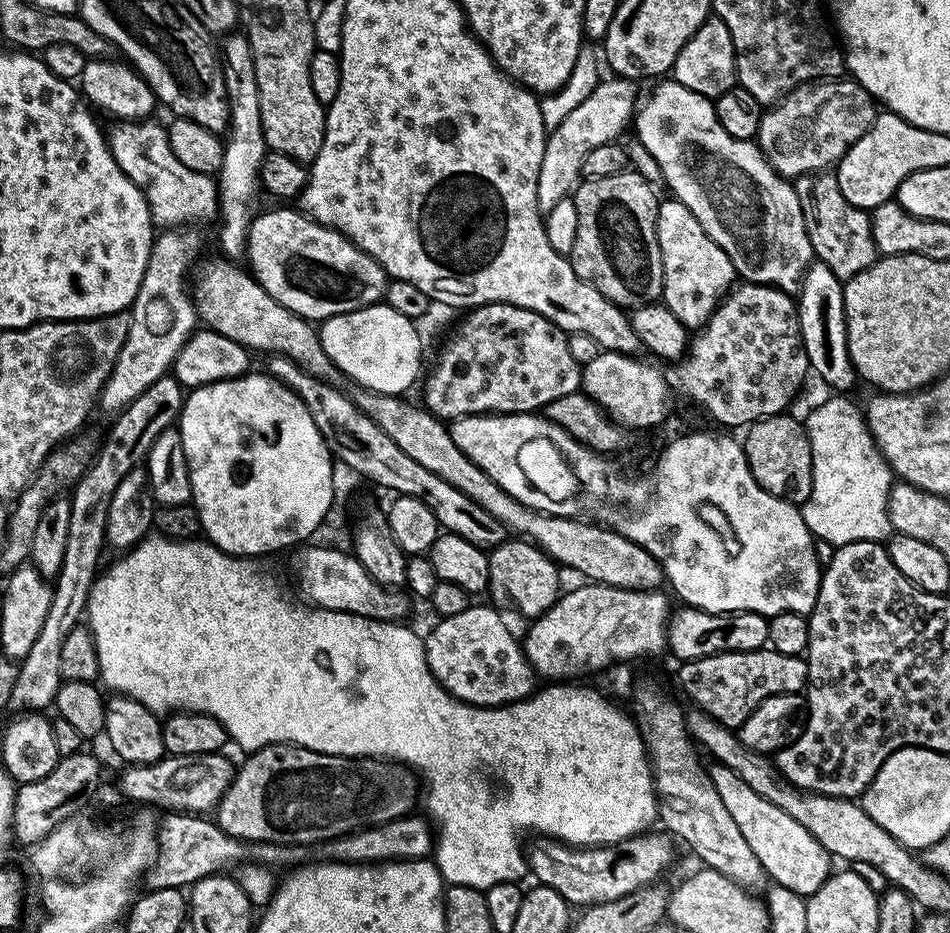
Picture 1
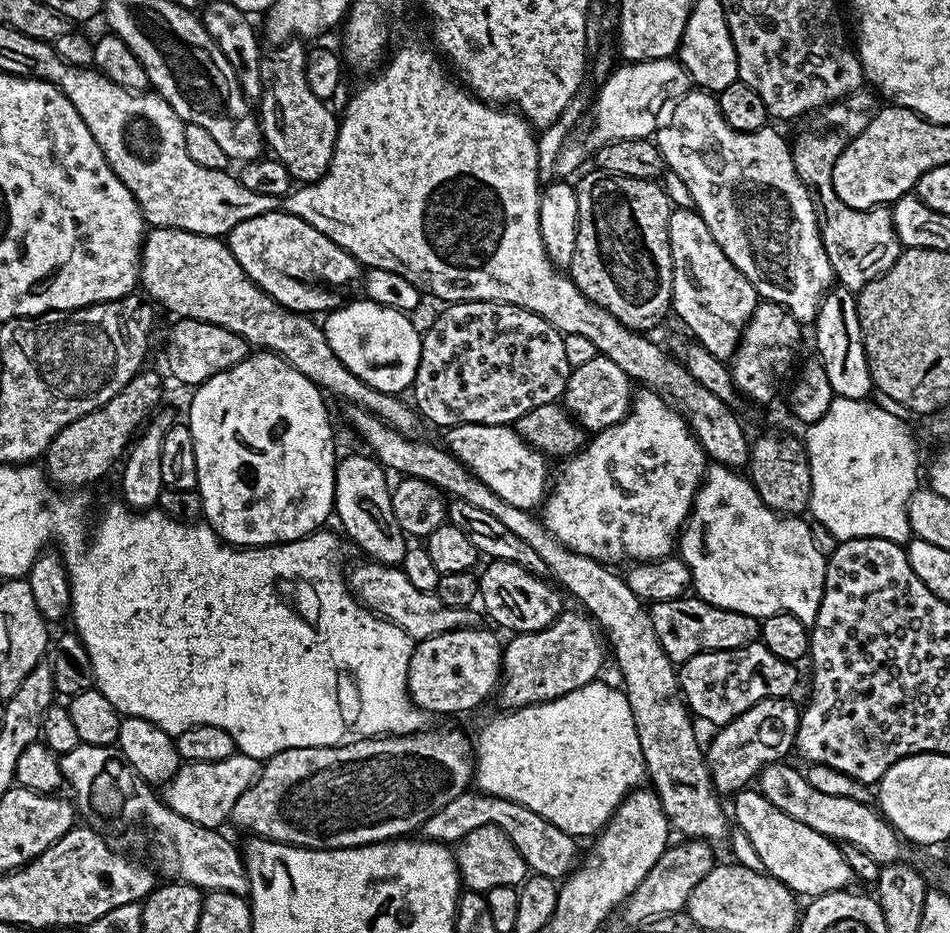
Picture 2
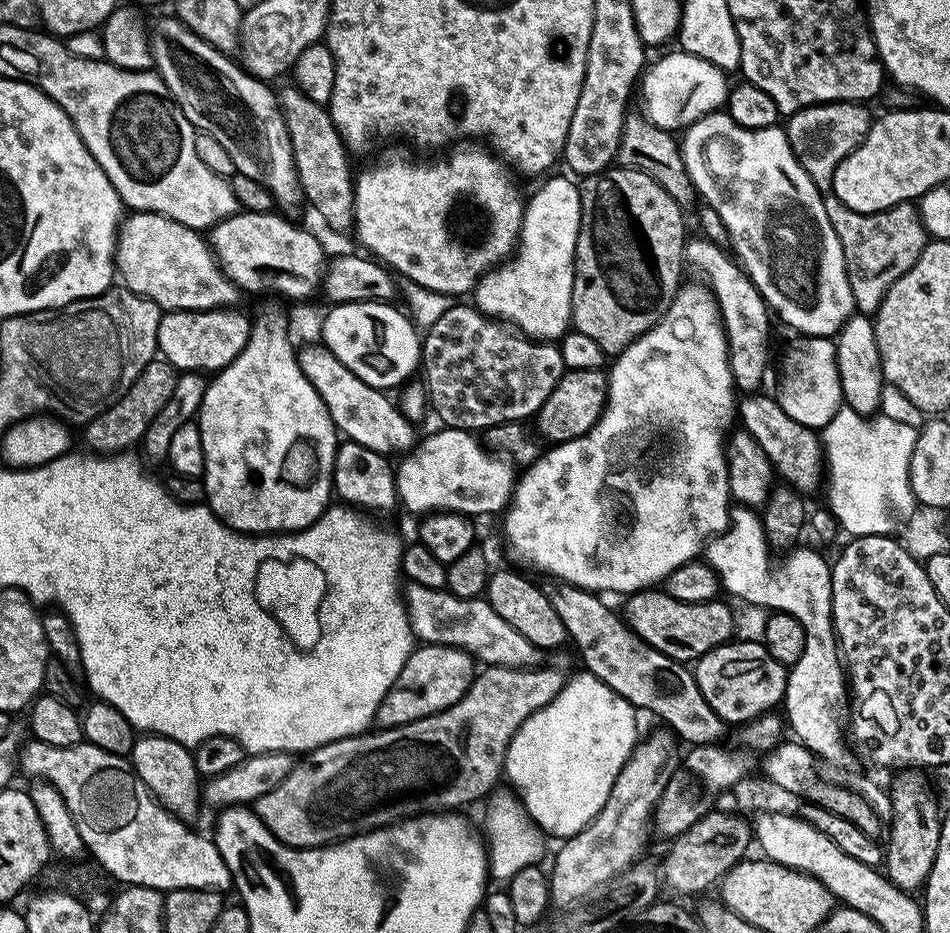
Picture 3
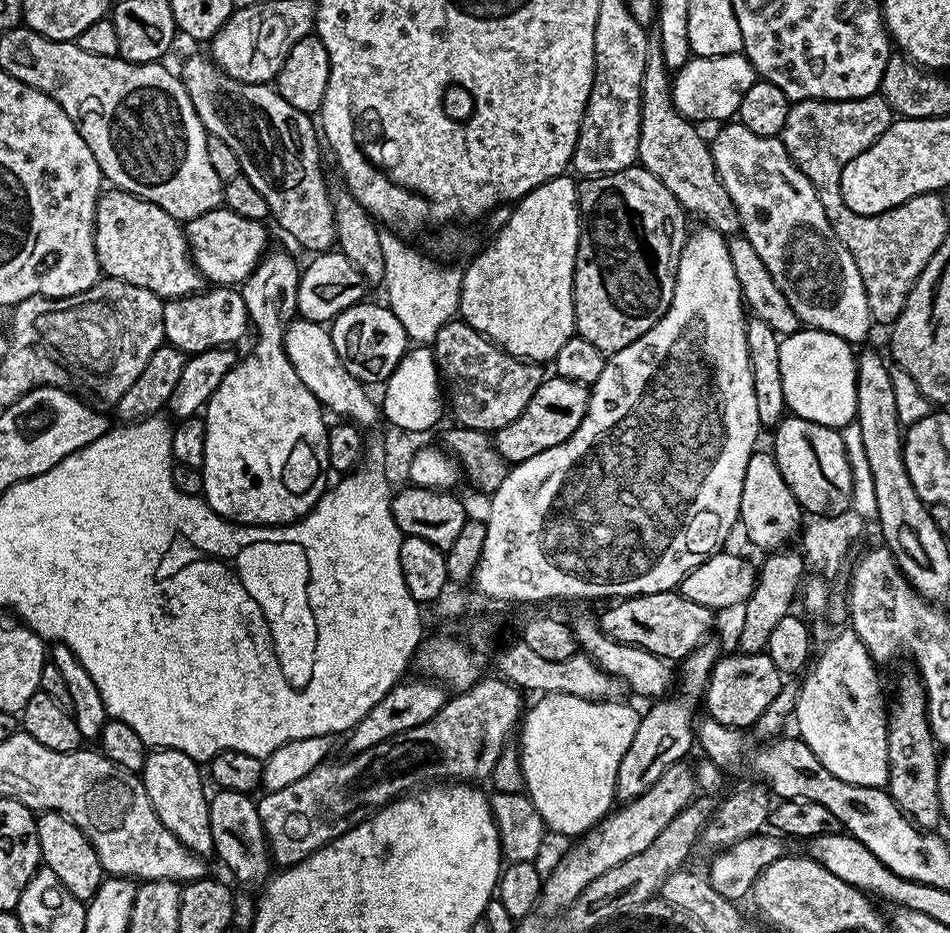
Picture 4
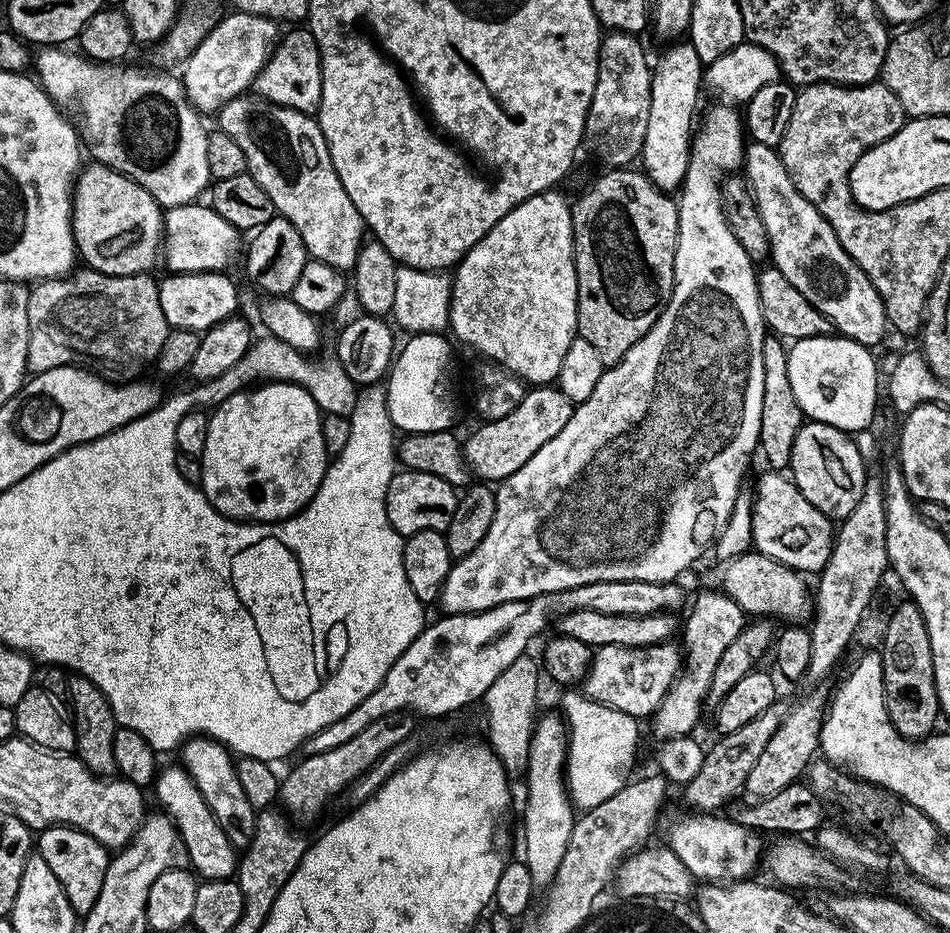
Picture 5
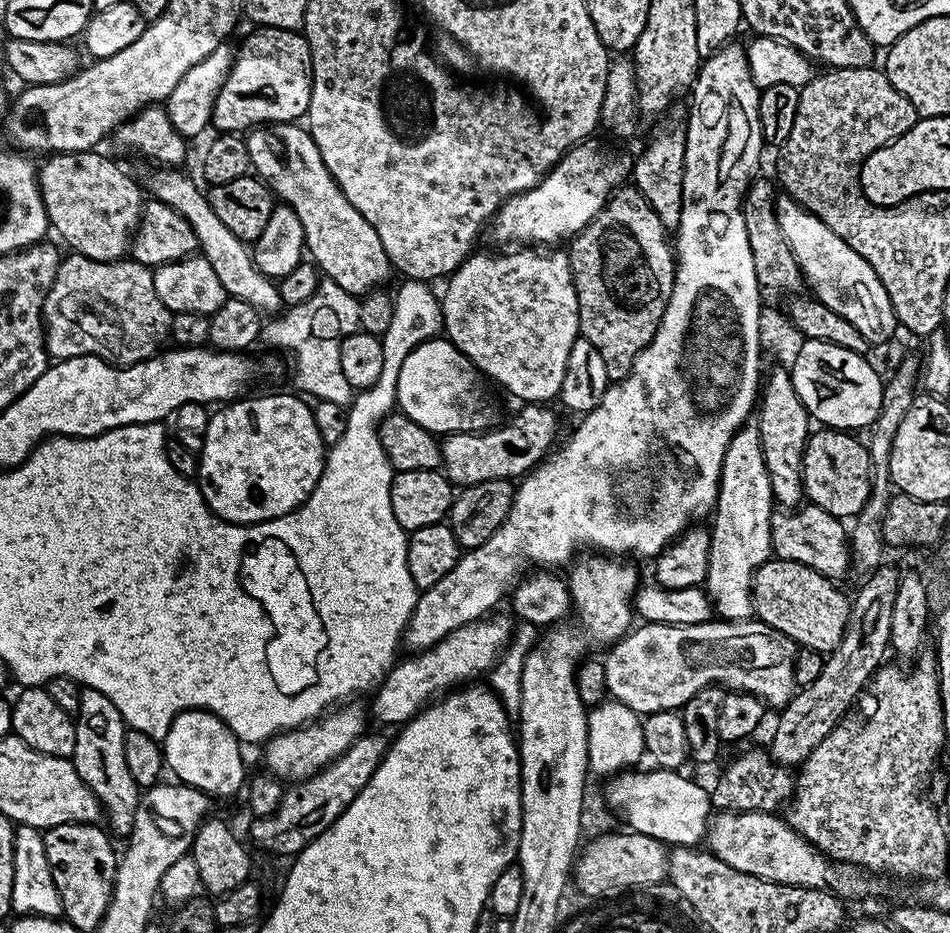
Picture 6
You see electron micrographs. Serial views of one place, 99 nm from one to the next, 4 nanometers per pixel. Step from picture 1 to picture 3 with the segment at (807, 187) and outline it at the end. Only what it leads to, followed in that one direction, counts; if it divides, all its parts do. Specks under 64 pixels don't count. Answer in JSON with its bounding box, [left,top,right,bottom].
[786,100,930,314]

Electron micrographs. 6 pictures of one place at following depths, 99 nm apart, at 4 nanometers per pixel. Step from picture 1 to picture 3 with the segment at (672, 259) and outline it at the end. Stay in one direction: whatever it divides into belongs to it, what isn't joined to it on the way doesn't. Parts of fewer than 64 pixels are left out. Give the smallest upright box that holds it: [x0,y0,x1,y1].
[684,238,770,394]

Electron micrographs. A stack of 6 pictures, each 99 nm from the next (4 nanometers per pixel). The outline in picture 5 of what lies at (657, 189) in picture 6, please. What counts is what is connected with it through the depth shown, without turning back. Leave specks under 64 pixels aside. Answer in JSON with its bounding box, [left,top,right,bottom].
[638,42,706,194]

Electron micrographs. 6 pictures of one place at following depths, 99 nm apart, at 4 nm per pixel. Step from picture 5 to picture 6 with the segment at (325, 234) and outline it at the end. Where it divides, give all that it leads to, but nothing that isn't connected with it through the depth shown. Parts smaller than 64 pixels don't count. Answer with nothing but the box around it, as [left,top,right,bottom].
[246,122,394,298]

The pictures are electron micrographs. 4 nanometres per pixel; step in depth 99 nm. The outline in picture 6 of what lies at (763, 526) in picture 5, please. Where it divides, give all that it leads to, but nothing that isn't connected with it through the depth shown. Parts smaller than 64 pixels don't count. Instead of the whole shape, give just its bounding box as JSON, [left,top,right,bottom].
[772,506,850,581]

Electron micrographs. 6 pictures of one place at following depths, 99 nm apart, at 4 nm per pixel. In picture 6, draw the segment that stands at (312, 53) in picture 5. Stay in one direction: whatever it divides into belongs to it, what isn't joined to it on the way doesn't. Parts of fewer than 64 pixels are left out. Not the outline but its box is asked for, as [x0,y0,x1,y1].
[210,26,312,134]

